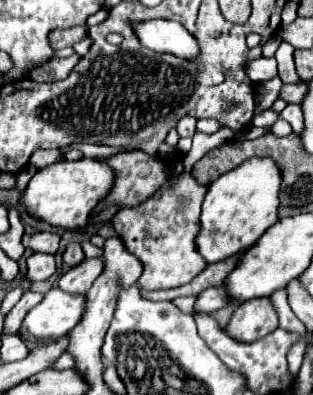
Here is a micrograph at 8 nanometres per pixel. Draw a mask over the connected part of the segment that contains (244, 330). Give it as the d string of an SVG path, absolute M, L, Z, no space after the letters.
M268 298L250 300L234 308L230 322L224 326L224 332L240 342L256 342L278 328L276 312Z

